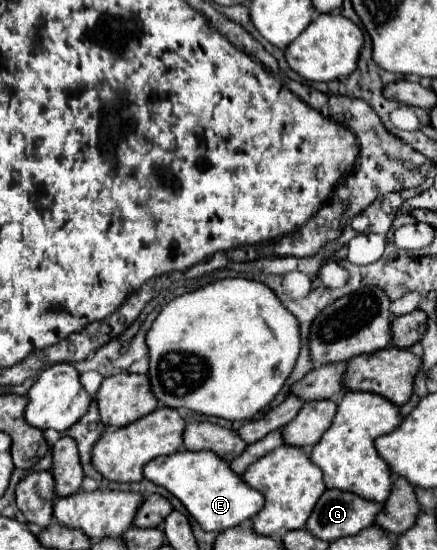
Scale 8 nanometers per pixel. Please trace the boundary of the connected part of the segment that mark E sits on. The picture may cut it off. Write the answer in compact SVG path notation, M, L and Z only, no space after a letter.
M180 450L170 456L158 456L144 466L144 476L180 498L180 502L204 530L222 532L226 528L238 526L246 520L252 520L252 516L256 516L256 512L260 512L264 506L264 496L260 496L260 492L254 488L248 488L244 478L238 476L226 460L212 456L212 452Z

